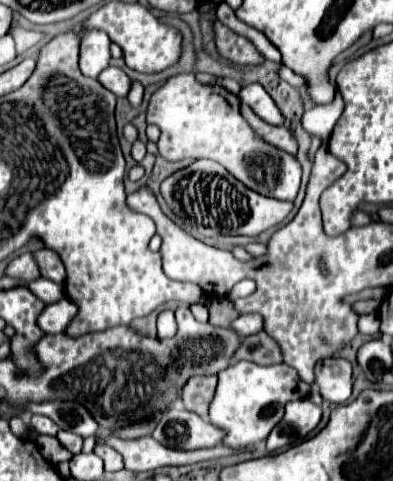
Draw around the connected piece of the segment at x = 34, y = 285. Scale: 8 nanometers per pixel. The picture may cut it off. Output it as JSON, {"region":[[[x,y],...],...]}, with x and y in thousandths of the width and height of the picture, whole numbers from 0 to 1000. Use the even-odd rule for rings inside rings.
{"region":[[[92,580],[92,584],[81,584],[81,588],[71,588],[66,593],[102,626],[112,626],[117,634],[122,630],[137,630],[137,626],[153,626],[158,617],[163,617],[163,597],[158,593],[148,593],[148,588],[132,588],[132,584],[122,584],[122,580]]]}

